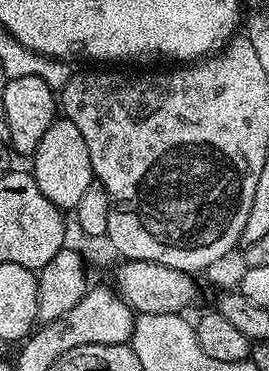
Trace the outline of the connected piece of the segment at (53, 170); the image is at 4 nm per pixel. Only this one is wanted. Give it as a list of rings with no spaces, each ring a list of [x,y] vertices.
[[[58,118],[51,126],[47,126],[47,134],[43,134],[39,146],[33,152],[31,163],[31,175],[39,190],[43,190],[43,198],[62,210],[76,210],[87,186],[95,182],[87,142],[81,131],[75,127],[75,122],[64,118]]]

